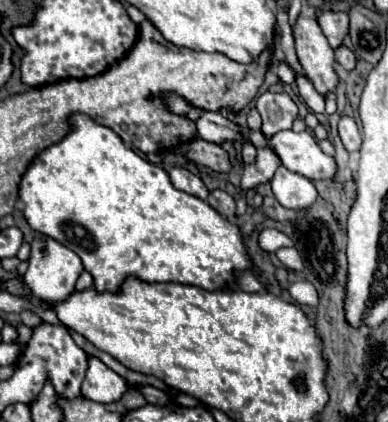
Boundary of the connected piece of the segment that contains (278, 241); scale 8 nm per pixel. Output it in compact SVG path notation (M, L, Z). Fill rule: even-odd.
M264 229L260 233L260 247L264 251L268 251L268 253L274 253L280 247L292 247L292 245L294 245L294 241L288 235L284 235L284 233L276 231L276 229Z

